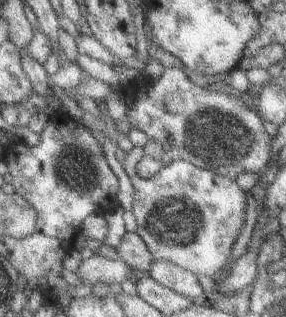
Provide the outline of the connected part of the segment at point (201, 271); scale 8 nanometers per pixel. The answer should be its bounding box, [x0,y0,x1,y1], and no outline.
[122,147,246,284]

